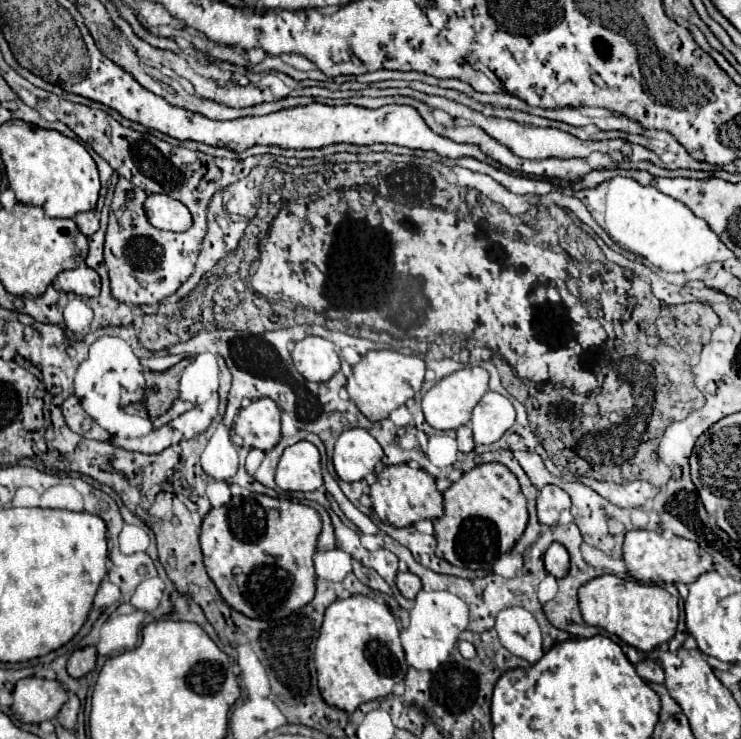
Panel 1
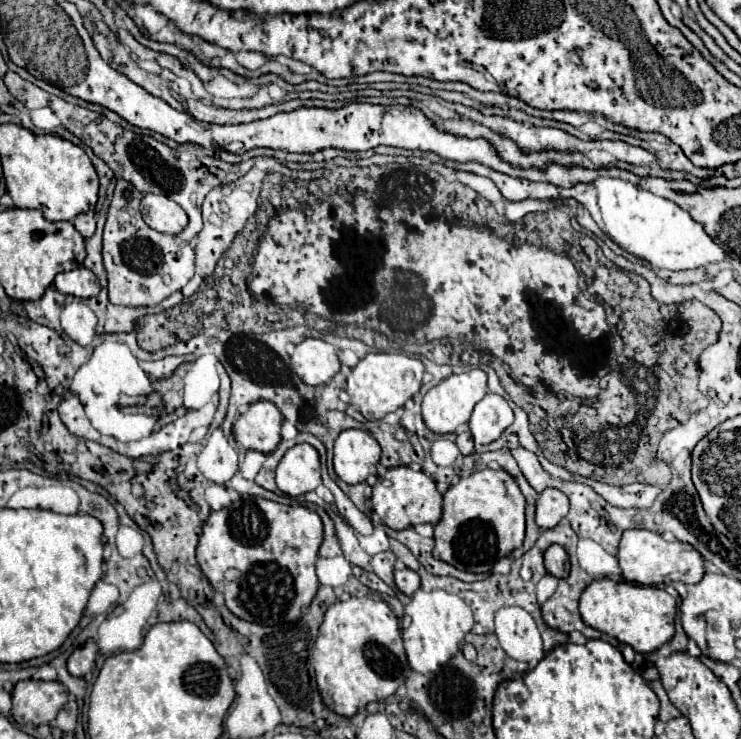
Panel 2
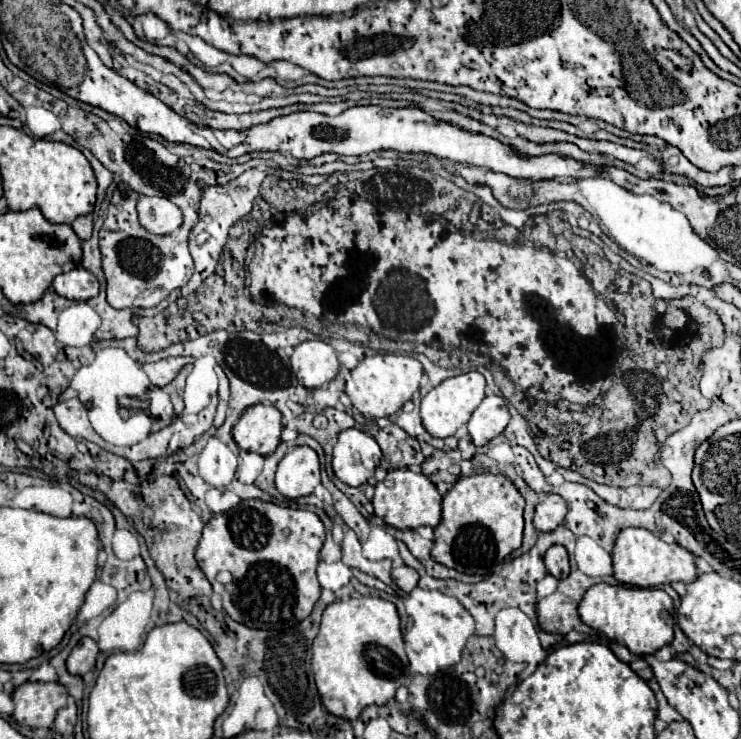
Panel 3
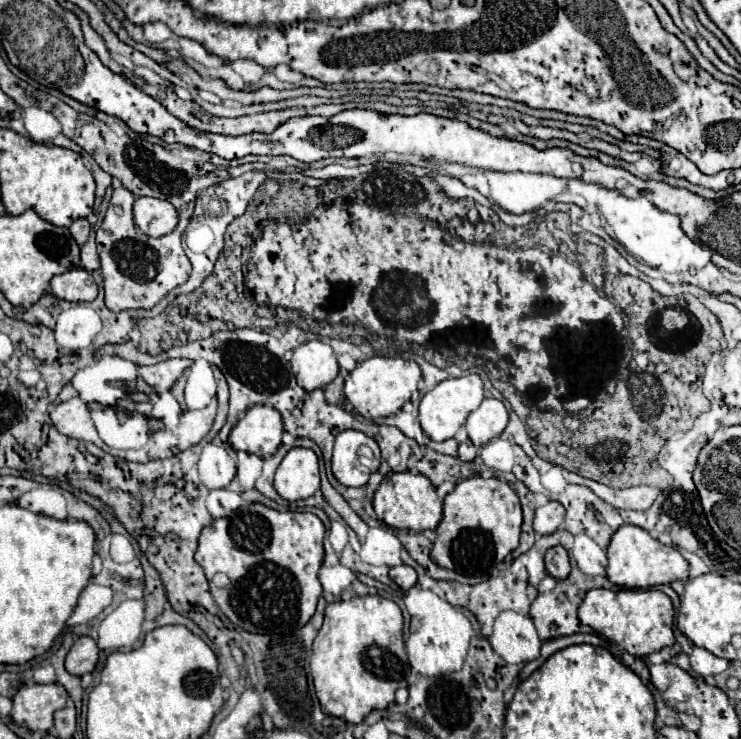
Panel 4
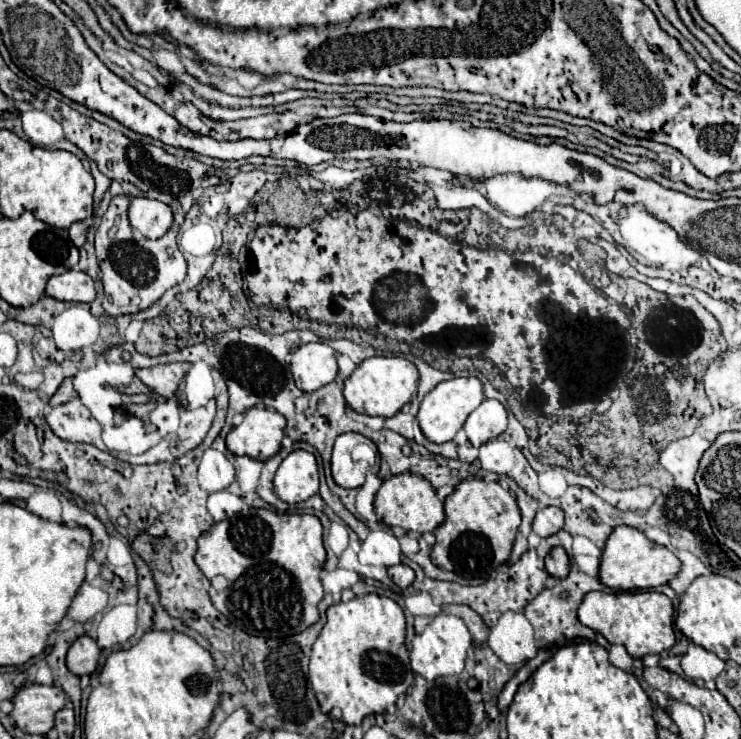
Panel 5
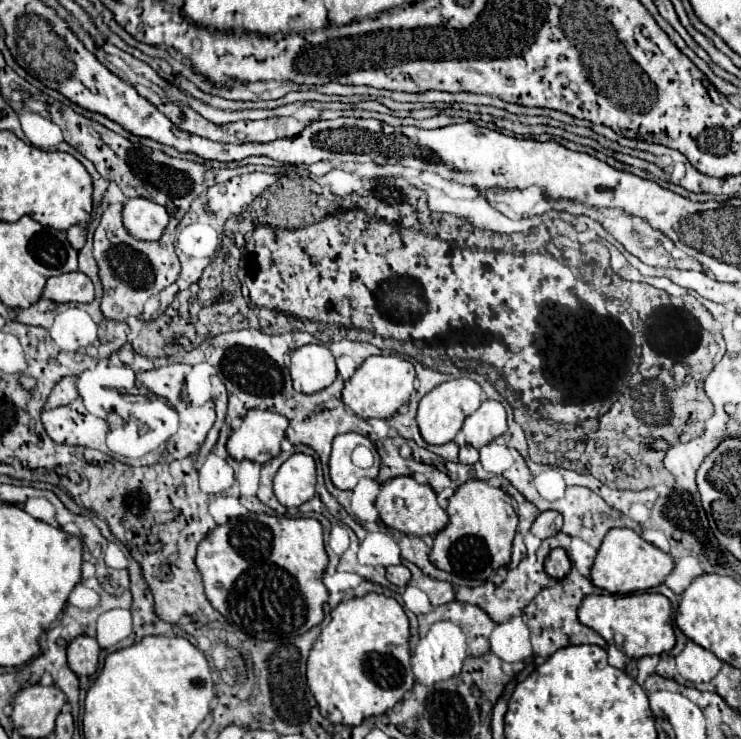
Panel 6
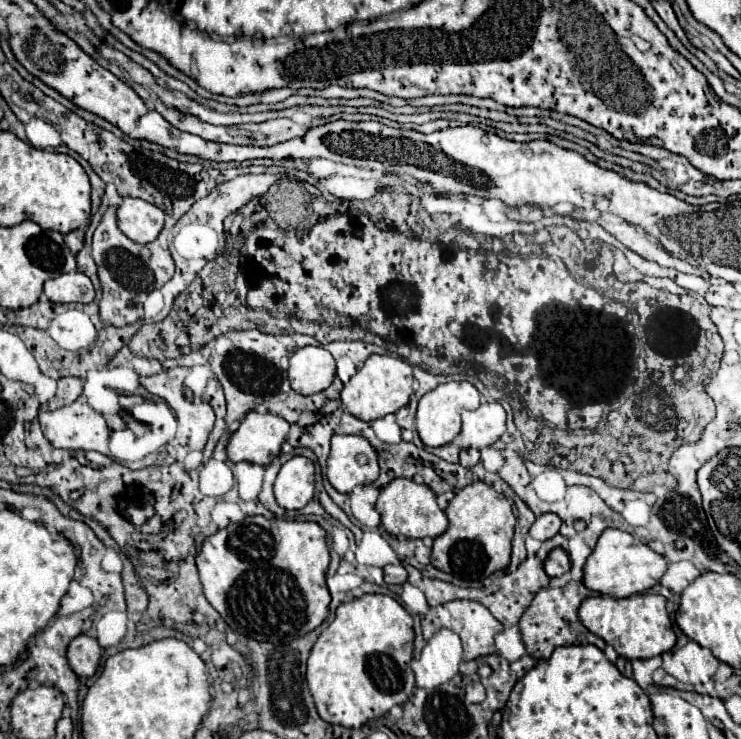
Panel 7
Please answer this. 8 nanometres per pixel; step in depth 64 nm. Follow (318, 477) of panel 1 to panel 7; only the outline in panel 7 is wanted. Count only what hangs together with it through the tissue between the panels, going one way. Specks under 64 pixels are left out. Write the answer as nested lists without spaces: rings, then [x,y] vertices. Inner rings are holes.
[[[292,456],[282,464],[274,482],[276,502],[286,510],[300,510],[314,498],[314,464],[304,456]]]

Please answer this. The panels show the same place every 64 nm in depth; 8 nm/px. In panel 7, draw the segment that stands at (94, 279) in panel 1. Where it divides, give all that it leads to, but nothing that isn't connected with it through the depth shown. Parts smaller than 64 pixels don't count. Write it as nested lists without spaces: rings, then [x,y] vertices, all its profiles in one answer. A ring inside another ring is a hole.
[[[68,272],[68,274],[62,274],[58,278],[46,280],[44,294],[54,304],[64,304],[64,302],[88,304],[94,300],[92,282],[82,272]]]

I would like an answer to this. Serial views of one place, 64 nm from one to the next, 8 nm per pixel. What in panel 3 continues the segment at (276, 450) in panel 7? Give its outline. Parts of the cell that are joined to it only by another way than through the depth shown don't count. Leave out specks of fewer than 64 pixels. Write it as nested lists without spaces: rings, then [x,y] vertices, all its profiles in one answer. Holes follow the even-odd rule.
[[[254,404],[246,408],[232,430],[236,444],[242,450],[256,454],[270,454],[280,444],[282,414],[272,404]]]

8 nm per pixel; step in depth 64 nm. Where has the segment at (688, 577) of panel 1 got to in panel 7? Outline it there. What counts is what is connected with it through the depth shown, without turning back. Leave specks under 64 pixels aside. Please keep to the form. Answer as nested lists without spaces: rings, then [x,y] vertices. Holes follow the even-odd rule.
[[[608,528],[600,536],[594,552],[588,556],[588,562],[584,566],[584,584],[588,584],[590,590],[596,590],[600,594],[608,594],[614,598],[628,598],[638,592],[646,592],[654,584],[660,582],[660,578],[666,574],[668,562],[662,554],[654,552],[648,544],[634,538],[630,532]]]

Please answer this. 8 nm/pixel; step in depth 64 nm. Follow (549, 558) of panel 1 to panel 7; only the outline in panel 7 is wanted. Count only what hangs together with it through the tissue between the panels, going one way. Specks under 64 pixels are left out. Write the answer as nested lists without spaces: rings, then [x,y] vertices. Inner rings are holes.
[[[554,548],[554,550],[548,554],[546,562],[544,562],[544,570],[546,570],[546,574],[548,574],[550,578],[552,578],[552,576],[562,576],[562,574],[566,574],[566,572],[570,570],[570,558],[568,558],[566,550]]]

